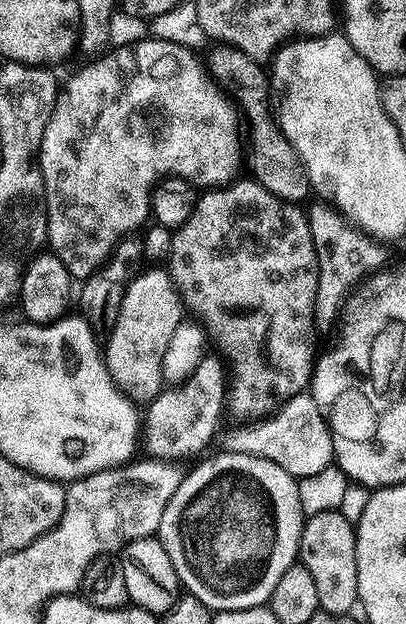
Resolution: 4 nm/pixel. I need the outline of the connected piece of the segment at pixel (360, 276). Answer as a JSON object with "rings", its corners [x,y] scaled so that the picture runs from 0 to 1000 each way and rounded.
{"rings":[[[781,325],[791,327],[771,327],[756,333],[756,345],[786,420],[786,458],[776,465],[771,522],[791,534],[805,530],[820,518],[820,524],[833,518],[852,481],[869,473],[882,457],[951,428],[951,393],[909,378],[894,367],[877,365],[818,325]]]}

